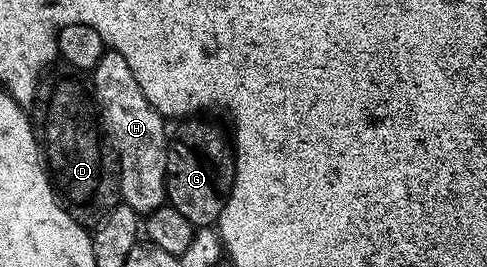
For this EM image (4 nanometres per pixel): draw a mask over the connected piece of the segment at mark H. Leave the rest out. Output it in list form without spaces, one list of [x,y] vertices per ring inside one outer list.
[[[114,51],[104,52],[93,70],[93,77],[93,100],[119,166],[119,195],[122,204],[128,205],[135,213],[148,215],[161,208],[167,200],[169,129],[163,126],[166,125],[165,118],[152,107],[149,99],[145,99],[145,91],[141,91],[141,83],[137,83],[133,71],[129,71],[125,55]]]

